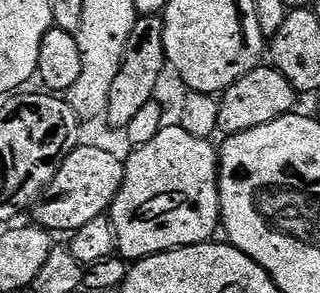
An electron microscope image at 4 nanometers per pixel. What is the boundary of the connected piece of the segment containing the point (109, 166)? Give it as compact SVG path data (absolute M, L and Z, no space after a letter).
M84 144L74 148L71 155L61 163L55 178L46 186L43 198L31 209L32 223L50 234L78 232L80 228L87 226L87 222L91 222L91 218L106 215L121 189L125 177L122 157L117 157L105 148Z

